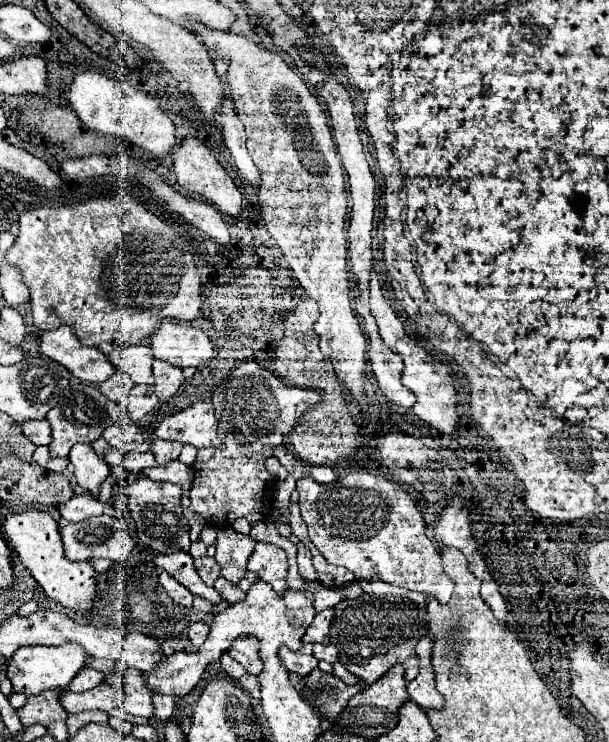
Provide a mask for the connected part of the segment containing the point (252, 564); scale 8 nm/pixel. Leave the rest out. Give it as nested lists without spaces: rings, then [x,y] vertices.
[[[257,542],[253,554],[249,556],[247,568],[251,572],[255,572],[263,582],[271,584],[277,594],[283,594],[283,590],[287,586],[287,582],[285,582],[287,556],[279,546],[267,544],[267,542]]]

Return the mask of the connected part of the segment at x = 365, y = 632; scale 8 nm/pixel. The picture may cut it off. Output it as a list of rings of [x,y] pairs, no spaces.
[[[378,577],[359,583],[365,596],[343,600],[335,608],[331,644],[339,648],[339,662],[367,684],[373,684],[375,680],[385,676],[395,664],[403,664],[407,682],[411,682],[419,674],[415,646],[427,632],[427,598],[413,590],[381,582]]]

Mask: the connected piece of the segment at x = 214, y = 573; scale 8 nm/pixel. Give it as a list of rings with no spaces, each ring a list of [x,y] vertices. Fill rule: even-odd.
[[[209,556],[197,558],[193,564],[195,564],[195,570],[199,572],[201,580],[203,580],[207,586],[213,586],[213,582],[219,578],[219,566],[217,566],[215,558],[209,558]]]

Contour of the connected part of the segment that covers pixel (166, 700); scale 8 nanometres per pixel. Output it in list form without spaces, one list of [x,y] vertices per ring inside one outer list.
[[[155,694],[153,696],[153,704],[155,704],[155,718],[157,720],[169,720],[175,708],[175,698],[169,694]]]

